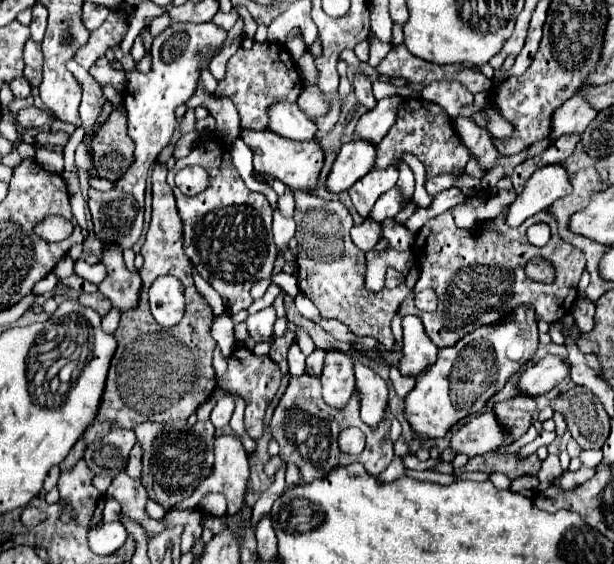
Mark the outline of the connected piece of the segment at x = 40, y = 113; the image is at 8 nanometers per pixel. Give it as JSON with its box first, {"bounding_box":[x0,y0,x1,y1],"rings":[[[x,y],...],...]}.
{"bounding_box":[16,106,50,128],"rings":[[[34,106],[30,108],[22,108],[16,116],[16,122],[22,126],[22,128],[38,128],[38,126],[44,126],[50,122],[50,116],[44,112],[44,110],[38,110]]]}

